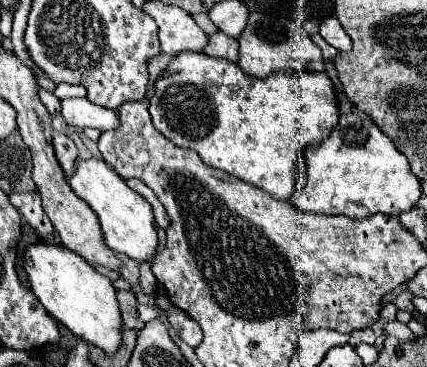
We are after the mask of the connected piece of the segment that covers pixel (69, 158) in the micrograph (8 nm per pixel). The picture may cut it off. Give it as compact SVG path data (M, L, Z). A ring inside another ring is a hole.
M54 133L54 151L56 151L56 159L60 163L60 167L64 169L66 179L72 177L74 173L74 163L78 157L78 149L74 145L72 139L68 139L64 133Z

